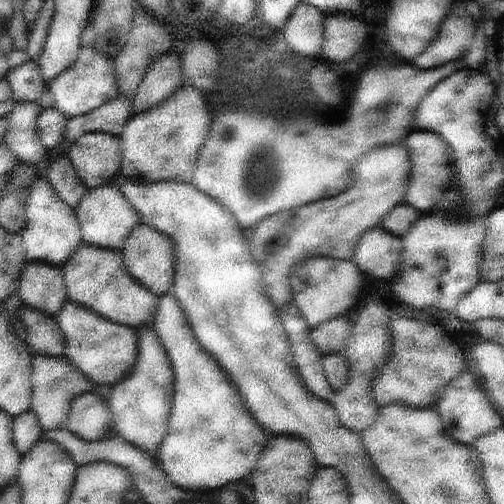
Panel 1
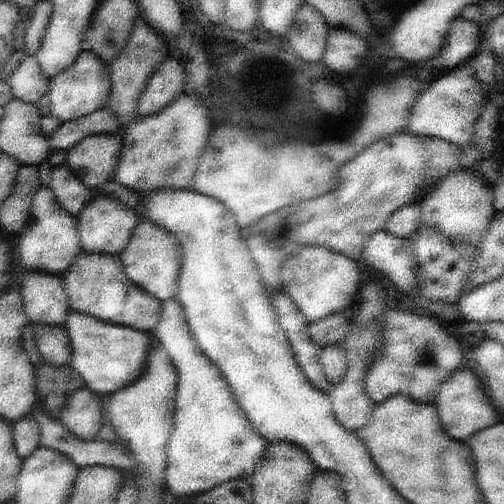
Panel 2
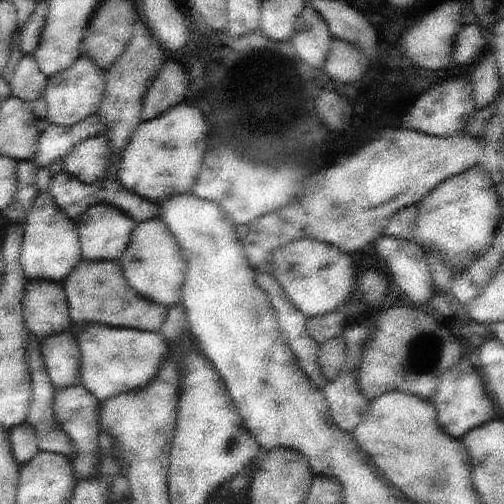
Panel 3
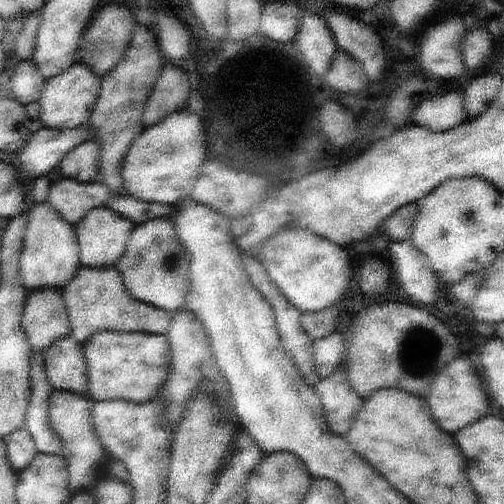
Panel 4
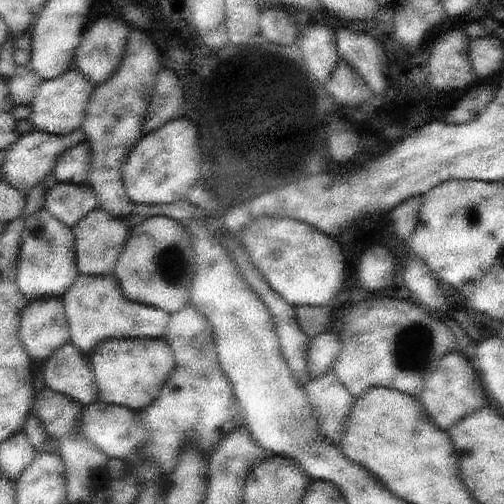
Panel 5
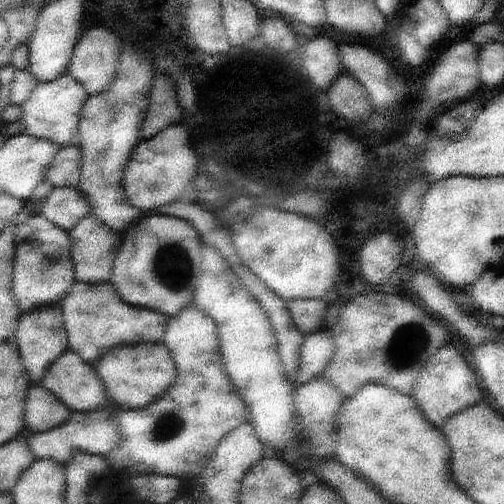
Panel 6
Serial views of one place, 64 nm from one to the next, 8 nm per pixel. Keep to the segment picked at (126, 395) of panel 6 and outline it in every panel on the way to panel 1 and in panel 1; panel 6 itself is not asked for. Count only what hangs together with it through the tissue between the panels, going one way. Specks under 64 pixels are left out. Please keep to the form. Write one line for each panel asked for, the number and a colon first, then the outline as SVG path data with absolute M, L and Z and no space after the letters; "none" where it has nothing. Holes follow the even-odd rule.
1: M67 302L63 306L63 312L59 312L57 316L59 326L67 338L67 358L85 372L85 376L89 376L95 384L97 390L107 386L107 392L111 388L115 388L115 384L127 376L129 368L135 366L135 358L137 358L137 350L139 350L139 340L137 340L137 330L129 328L129 326L121 326L101 314L97 314L95 310L81 306L77 302Z
2: M75 310L69 312L65 330L69 330L71 344L73 344L71 366L85 378L87 388L97 392L105 400L111 394L121 392L123 388L131 386L143 374L143 370L147 366L147 354L151 354L153 344L149 344L149 342L153 340L153 334L117 326L111 322L103 322L95 316L75 312Z
3: M73 324L73 332L79 340L79 348L81 348L81 378L83 378L83 386L93 392L99 402L107 402L119 394L131 394L137 390L145 390L151 382L155 382L155 376L161 370L161 362L171 358L169 354L169 344L165 342L165 338L161 334L153 334L153 332L141 332L141 330L127 330L127 328L111 328L111 326L103 326L103 324L85 324L79 326L75 330Z
4: M99 332L83 348L89 366L89 396L95 402L125 400L133 404L143 404L149 402L165 384L171 360L171 346L167 336L139 332Z
5: M111 338L97 346L93 354L87 356L93 364L93 370L97 374L97 386L99 386L99 400L107 404L125 406L133 412L143 412L157 396L161 386L171 376L171 370L175 366L175 354L173 348L165 338L161 340L139 340L139 338Z

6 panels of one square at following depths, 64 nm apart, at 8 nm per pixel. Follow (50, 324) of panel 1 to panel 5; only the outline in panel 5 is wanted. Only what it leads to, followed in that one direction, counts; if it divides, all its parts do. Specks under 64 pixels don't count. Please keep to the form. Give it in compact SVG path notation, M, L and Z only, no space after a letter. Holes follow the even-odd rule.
M67 342L63 348L51 354L41 368L49 390L65 394L85 408L99 402L97 374L91 360L77 344Z

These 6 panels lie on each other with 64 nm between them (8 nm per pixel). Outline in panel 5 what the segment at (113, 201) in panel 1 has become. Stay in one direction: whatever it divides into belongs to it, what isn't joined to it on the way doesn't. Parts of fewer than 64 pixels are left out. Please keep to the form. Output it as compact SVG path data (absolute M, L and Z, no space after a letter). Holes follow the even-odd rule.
M95 210L89 216L85 216L75 230L75 246L77 246L77 262L79 262L79 272L81 276L113 276L117 274L115 260L121 252L121 246L127 238L127 224L117 218L113 218L105 210Z

